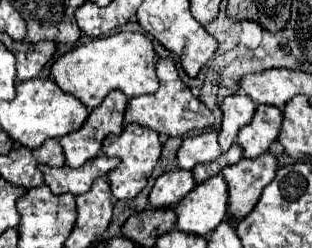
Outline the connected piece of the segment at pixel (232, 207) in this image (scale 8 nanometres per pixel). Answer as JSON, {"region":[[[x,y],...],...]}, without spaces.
{"region":[[[265,152],[257,158],[241,158],[237,164],[223,168],[229,186],[229,214],[245,218],[257,204],[261,190],[275,178],[277,158]]]}

